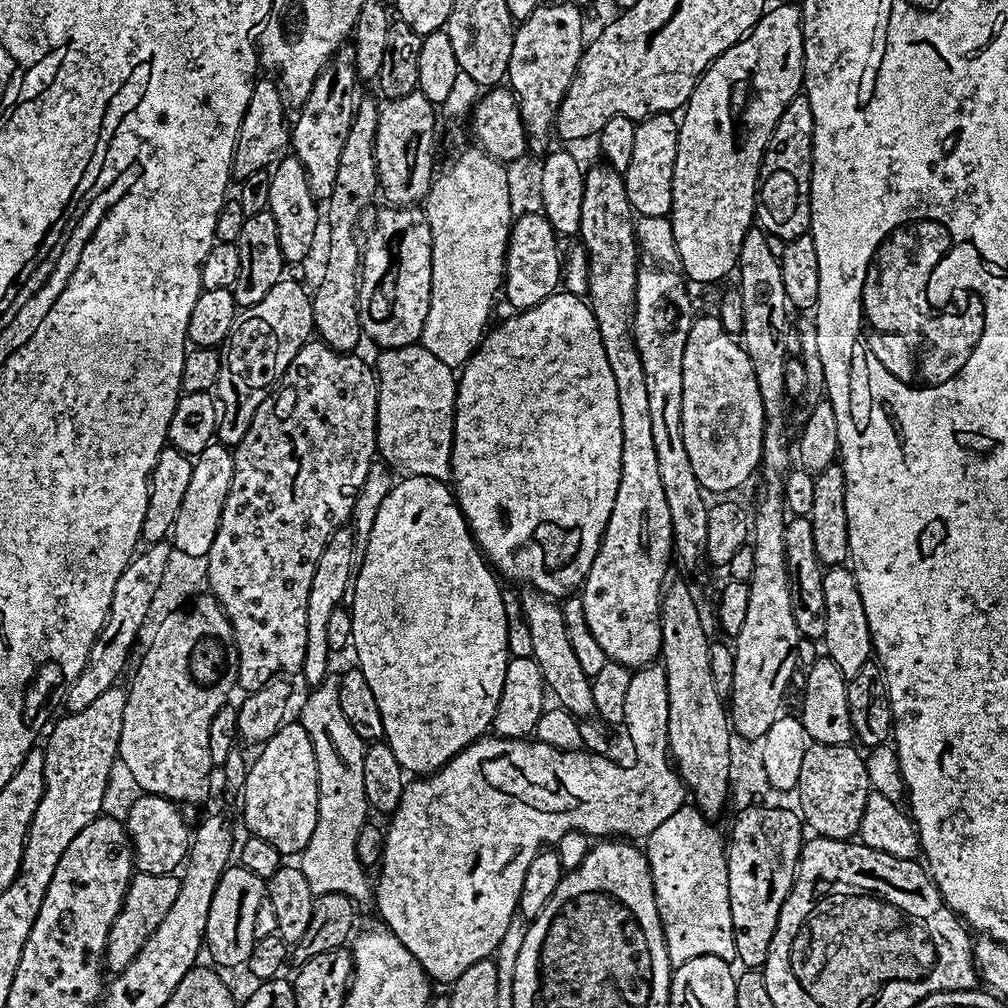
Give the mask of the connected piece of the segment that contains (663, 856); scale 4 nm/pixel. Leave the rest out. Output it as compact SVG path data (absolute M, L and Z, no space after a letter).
M685 806L674 810L674 814L670 814L670 818L666 818L666 822L662 822L662 826L658 826L658 830L654 830L646 838L646 855L648 865L650 866L650 874L654 882L654 894L658 904L658 914L660 915L660 925L664 931L664 941L666 942L666 950L670 962L675 966L677 964L685 964L690 962L690 958L702 958L703 956L717 956L723 960L732 962L736 960L736 947L734 946L734 926L730 918L730 894L728 893L728 853L726 851L725 837L720 837L720 832L715 828L713 821L705 816L699 808L695 806Z

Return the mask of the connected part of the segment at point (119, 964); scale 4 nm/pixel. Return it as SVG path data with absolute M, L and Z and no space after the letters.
M136 872L133 875L131 882L128 883L122 906L110 926L110 934L106 942L104 964L109 973L124 972L126 966L130 966L130 962L134 962L138 950L142 950L142 946L146 946L146 942L150 938L150 934L154 934L158 922L162 922L162 918L166 918L166 914L170 914L170 905L174 903L174 897L178 895L179 885L180 878L176 874L163 876L162 874Z

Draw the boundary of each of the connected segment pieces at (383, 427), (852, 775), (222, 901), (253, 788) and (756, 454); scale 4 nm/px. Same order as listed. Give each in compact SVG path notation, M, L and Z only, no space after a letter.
M418 342L383 349L378 355L374 362L378 390L376 449L381 461L402 478L430 477L449 481L458 383L455 369L439 361Z
M809 743L802 758L802 770L798 774L795 795L800 795L799 815L817 836L831 840L852 840L859 833L862 814L866 810L868 793L874 784L868 777L864 760L855 752L852 744Z
M230 866L222 873L218 890L214 890L214 899L210 902L210 918L206 918L204 931L206 952L212 955L213 965L221 969L247 965L250 950L258 939L256 919L260 916L260 904L262 908L265 900L266 882L258 878L258 874L250 874L250 870L239 866Z
M286 722L257 752L242 789L244 824L251 835L270 842L281 857L295 857L303 853L318 822L320 775L310 734L298 722Z
M708 316L693 319L690 334L686 334L686 350L682 354L682 442L686 442L686 454L690 454L690 466L694 466L694 474L698 478L705 493L732 494L735 488L740 488L752 475L757 475L761 467L760 459L764 449L764 407L762 394L758 394L758 378L754 378L754 366L750 366L750 358L746 354L743 343L737 337L725 330L719 318L712 320Z

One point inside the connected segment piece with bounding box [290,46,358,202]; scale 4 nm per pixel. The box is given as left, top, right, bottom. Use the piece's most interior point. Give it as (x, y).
(318, 133)

